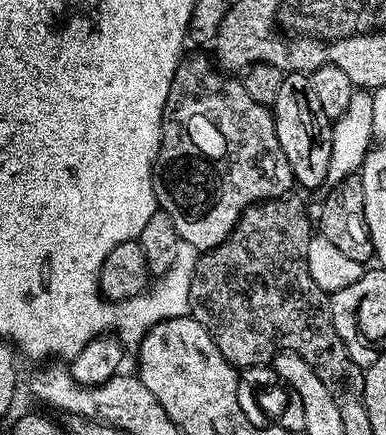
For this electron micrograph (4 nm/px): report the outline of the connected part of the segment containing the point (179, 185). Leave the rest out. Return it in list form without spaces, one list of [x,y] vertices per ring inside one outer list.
[[[209,55],[190,56],[178,61],[178,69],[174,71],[172,86],[168,90],[168,98],[164,102],[164,114],[162,115],[162,137],[158,147],[158,157],[154,159],[154,193],[158,199],[158,207],[167,212],[183,245],[198,248],[199,253],[210,251],[211,248],[220,246],[232,234],[232,230],[238,224],[242,211],[251,208],[253,204],[263,204],[266,200],[275,200],[281,196],[291,195],[295,187],[292,166],[288,166],[288,158],[284,158],[284,150],[280,150],[280,138],[276,138],[276,126],[274,125],[274,113],[269,107],[255,100],[244,90],[241,79],[230,74],[223,74],[216,67],[215,61]]]

